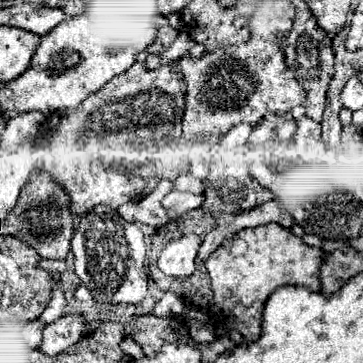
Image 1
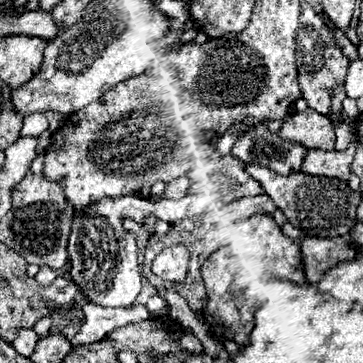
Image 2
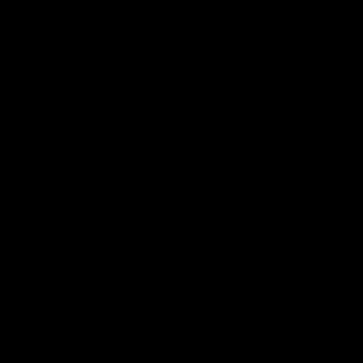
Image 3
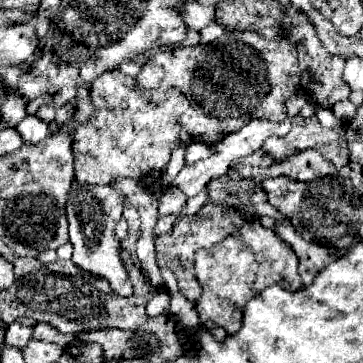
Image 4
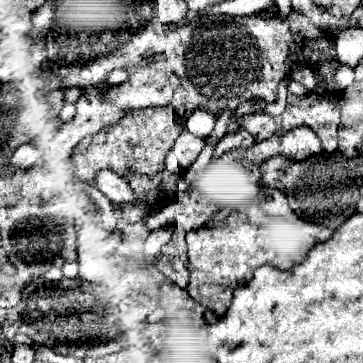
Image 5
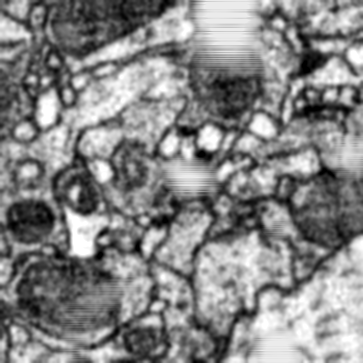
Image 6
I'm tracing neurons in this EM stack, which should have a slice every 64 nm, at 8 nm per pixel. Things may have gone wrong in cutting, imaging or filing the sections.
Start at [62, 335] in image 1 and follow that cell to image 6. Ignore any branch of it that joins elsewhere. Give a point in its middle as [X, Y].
[33, 362]

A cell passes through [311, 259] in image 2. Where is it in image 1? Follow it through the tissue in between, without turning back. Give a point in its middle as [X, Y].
[340, 267]

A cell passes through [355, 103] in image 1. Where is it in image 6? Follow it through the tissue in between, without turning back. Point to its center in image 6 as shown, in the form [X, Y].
[360, 54]

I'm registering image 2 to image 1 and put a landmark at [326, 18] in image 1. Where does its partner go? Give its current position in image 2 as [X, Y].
[331, 11]

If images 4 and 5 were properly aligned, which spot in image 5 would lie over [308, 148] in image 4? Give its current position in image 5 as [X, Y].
[302, 128]

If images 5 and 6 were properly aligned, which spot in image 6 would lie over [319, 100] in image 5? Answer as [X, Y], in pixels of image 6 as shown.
[325, 120]

